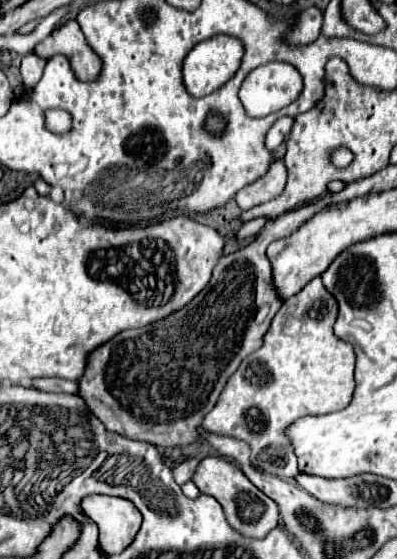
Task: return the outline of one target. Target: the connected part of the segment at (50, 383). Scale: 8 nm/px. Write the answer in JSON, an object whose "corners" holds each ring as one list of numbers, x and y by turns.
{"corners":[[37,378,31,382,33,388,45,390,45,392,67,392,67,394,77,394,77,384,63,380,63,378]]}

